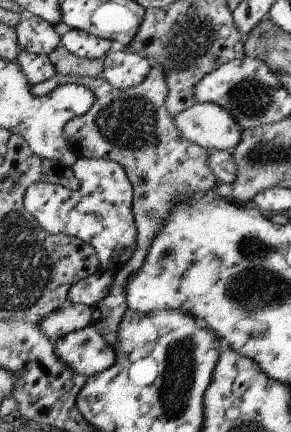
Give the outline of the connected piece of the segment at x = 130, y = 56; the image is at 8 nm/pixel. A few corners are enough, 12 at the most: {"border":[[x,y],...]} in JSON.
{"border":[[134,50],[108,54],[103,73],[125,90],[144,83],[154,63]]}

